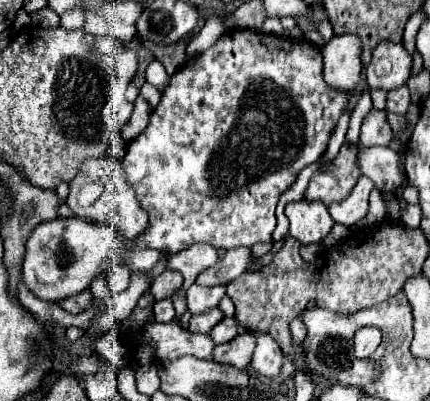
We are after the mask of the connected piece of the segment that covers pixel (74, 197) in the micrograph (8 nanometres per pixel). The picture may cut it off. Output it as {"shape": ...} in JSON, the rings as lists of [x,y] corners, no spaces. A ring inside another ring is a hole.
{"shape":[[[106,156],[84,160],[76,178],[70,182],[70,194],[66,204],[72,212],[90,222],[106,222],[122,232],[126,240],[136,240],[148,230],[148,214],[142,210],[136,194],[124,174],[124,166],[120,160],[112,160]]]}

